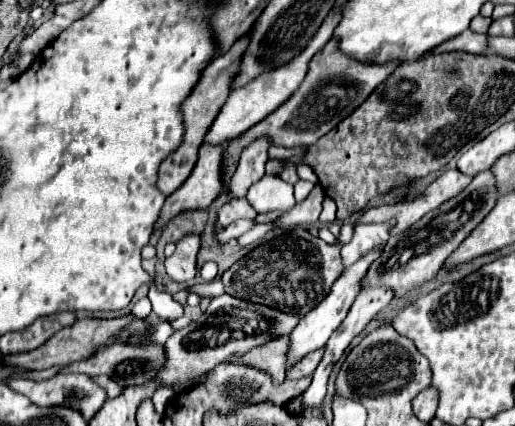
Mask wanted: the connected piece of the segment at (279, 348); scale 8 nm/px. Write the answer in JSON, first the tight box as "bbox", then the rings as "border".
{"bbox":[229,337,289,381],"border":[[[283,337],[281,341],[273,341],[273,345],[261,345],[261,349],[253,349],[253,353],[229,361],[257,365],[259,369],[265,369],[273,377],[273,381],[283,381],[287,347],[289,347],[289,337]]]}

